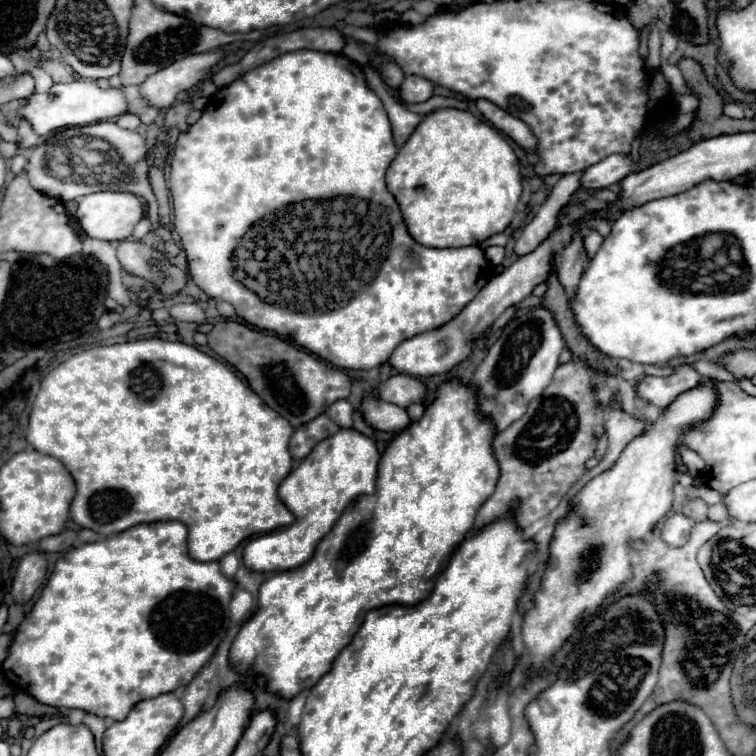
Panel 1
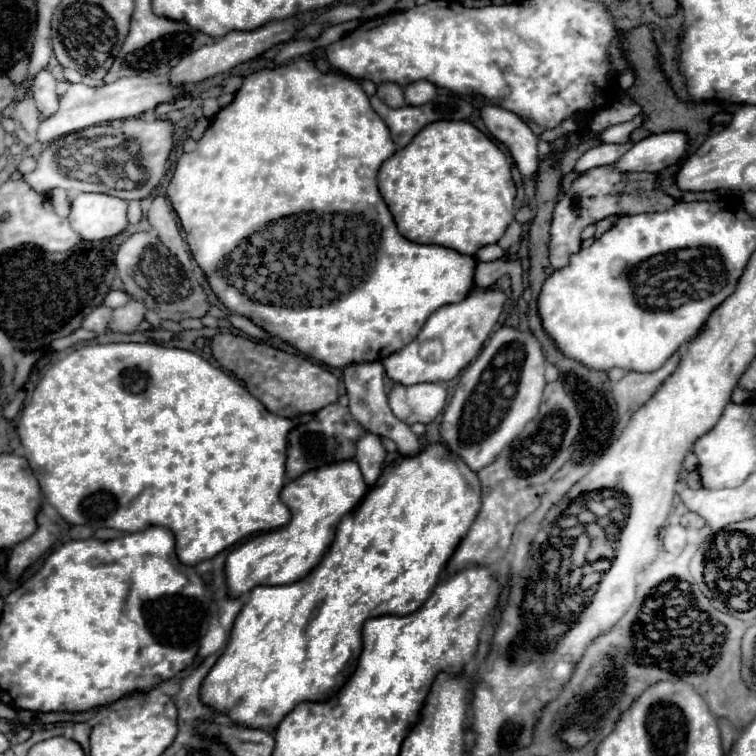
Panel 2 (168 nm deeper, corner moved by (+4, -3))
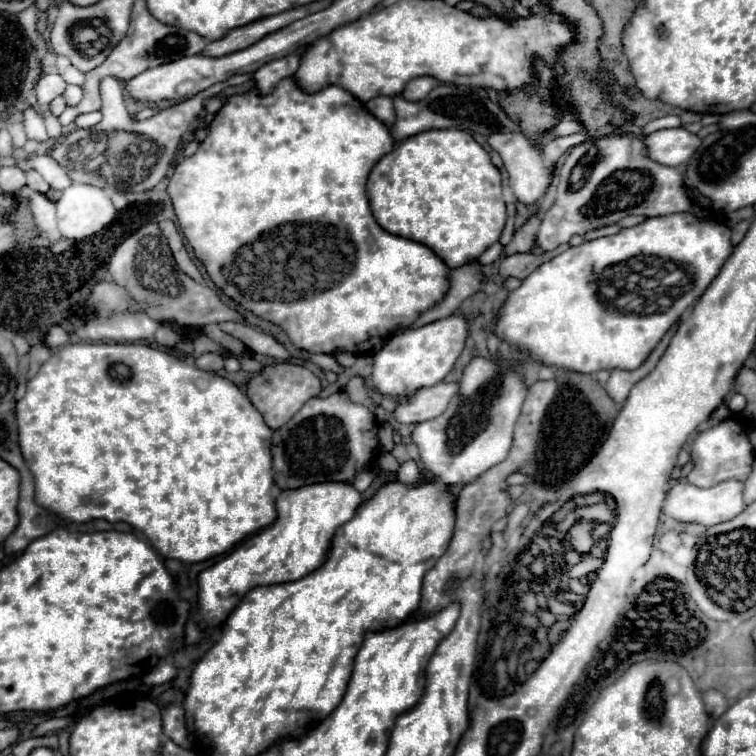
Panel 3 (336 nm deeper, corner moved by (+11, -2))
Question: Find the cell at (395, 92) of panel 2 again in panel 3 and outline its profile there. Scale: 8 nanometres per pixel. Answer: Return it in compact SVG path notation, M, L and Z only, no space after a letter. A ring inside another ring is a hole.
M385 95L375 97L375 99L367 101L365 107L369 109L369 113L373 113L385 125L389 125L389 121L393 121L393 97L385 97Z

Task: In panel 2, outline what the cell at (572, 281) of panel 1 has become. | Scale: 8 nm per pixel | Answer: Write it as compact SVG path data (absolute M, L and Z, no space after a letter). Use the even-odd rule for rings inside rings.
M614 164L596 166L578 174L578 178L570 184L568 192L560 198L554 208L552 228L550 228L550 264L554 268L562 268L568 264L572 252L580 250L580 234L586 226L596 224L608 216L628 216L640 212L664 212L672 208L676 200L668 196L660 184L658 176L652 172L636 172L636 174L620 174Z

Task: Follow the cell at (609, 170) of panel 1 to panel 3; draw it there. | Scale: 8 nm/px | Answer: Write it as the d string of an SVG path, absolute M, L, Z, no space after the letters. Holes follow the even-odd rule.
M661 129L643 139L645 155L661 165L679 167L701 145L701 139L685 129Z

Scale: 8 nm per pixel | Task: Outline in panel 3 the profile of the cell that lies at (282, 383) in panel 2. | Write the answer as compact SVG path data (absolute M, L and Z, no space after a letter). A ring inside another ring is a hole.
M293 363L265 365L247 383L247 397L253 401L253 405L259 409L259 413L265 417L265 423L271 429L279 429L281 425L285 425L285 421L289 421L289 417L293 417L293 413L297 413L297 409L301 409L301 405L305 405L305 401L309 401L311 397L317 397L319 393L321 393L319 377L313 371L309 371L307 367L293 365Z

